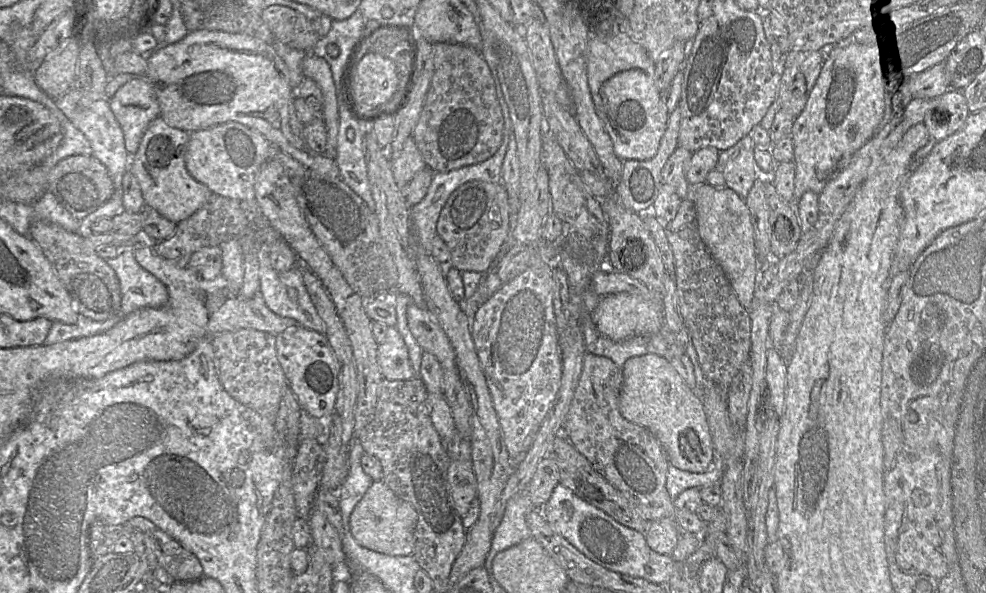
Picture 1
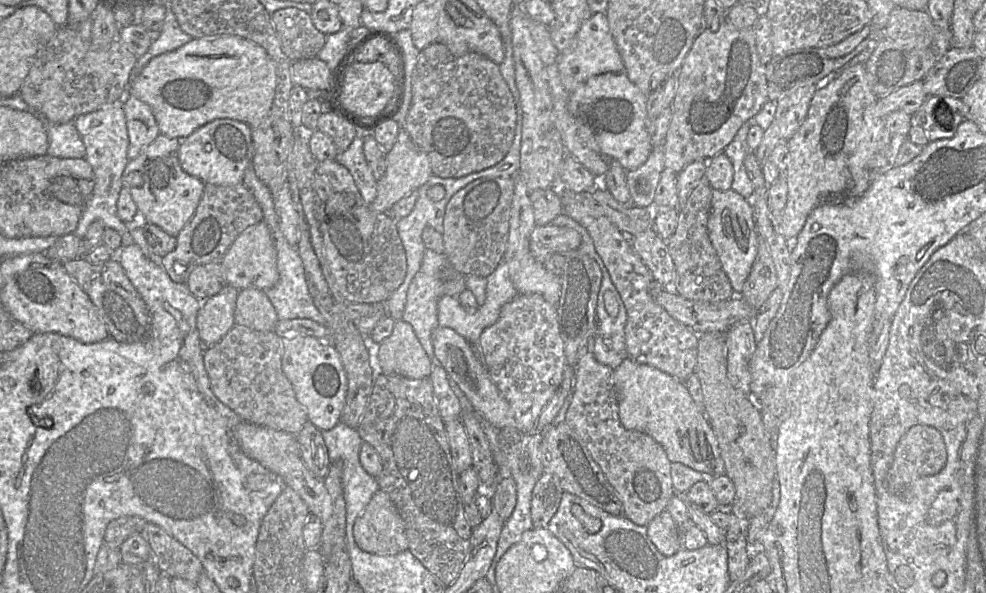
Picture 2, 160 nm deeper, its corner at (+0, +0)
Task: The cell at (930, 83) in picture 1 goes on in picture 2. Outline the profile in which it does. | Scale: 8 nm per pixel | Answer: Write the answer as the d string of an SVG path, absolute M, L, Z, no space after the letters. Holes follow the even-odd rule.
M916 81L886 97L878 98L875 115L885 118L893 112L902 111L914 116L927 99L928 95L924 90L923 81Z

